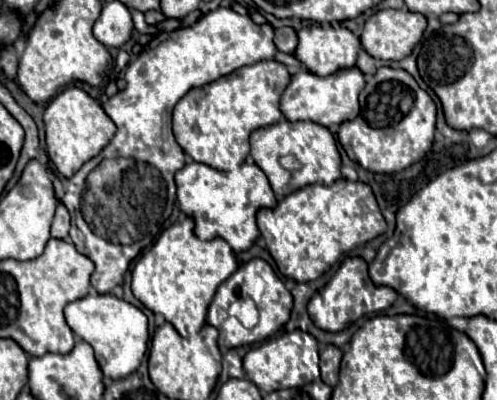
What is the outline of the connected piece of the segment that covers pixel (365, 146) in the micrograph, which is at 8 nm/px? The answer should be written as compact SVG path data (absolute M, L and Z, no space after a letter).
M381 67L367 81L365 89L361 91L359 117L353 121L341 123L337 139L348 157L355 163L359 163L363 169L367 169L371 173L395 173L395 171L403 171L405 167L409 167L425 157L425 153L433 145L435 115L437 115L437 107L435 107L433 99L415 83L415 79L407 71L393 69L393 67Z

